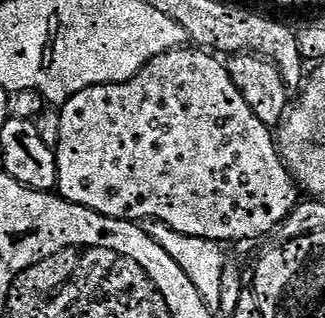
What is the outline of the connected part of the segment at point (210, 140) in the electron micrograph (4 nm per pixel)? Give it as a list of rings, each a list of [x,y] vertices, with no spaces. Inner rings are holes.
[[[196,46],[171,48],[169,52],[154,57],[146,67],[138,70],[138,74],[134,74],[134,78],[130,78],[125,84],[99,84],[82,89],[63,104],[59,109],[58,116],[63,120],[68,120],[68,116],[72,116],[72,120],[76,120],[76,116],[80,116],[80,108],[84,108],[84,104],[108,104],[108,108],[112,108],[112,104],[144,104],[144,108],[148,108],[148,104],[152,104],[152,152],[156,152],[156,156],[164,159],[160,163],[160,176],[165,176],[168,183],[162,191],[156,192],[156,196],[152,196],[152,208],[156,208],[156,212],[151,219],[160,220],[163,224],[169,224],[171,220],[176,220],[176,225],[173,226],[173,230],[176,232],[194,238],[210,238],[221,242],[229,242],[228,240],[250,242],[250,210],[258,210],[258,200],[276,200],[278,186],[298,186],[292,173],[284,165],[284,159],[280,157],[280,149],[274,139],[273,129],[258,122],[258,118],[254,118],[254,110],[250,110],[250,106],[246,106],[246,98],[242,98],[238,86],[234,86],[234,82],[230,78],[227,63],[223,59],[217,58],[211,51],[201,50]],[[180,200],[186,200],[184,212],[160,212],[160,208],[164,208],[164,204],[180,204]]]

